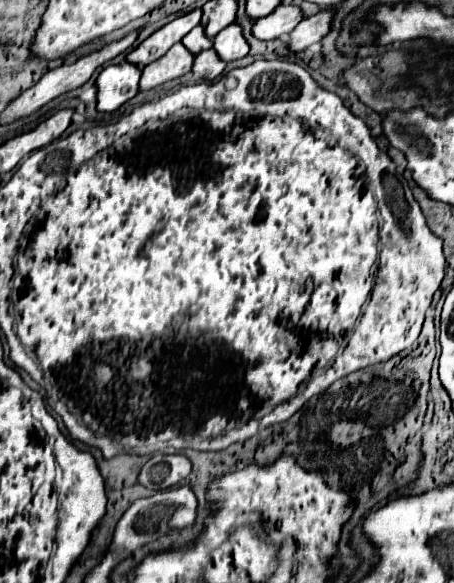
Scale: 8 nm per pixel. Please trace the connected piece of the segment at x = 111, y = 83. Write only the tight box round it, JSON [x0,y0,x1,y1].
[97,62,141,112]

